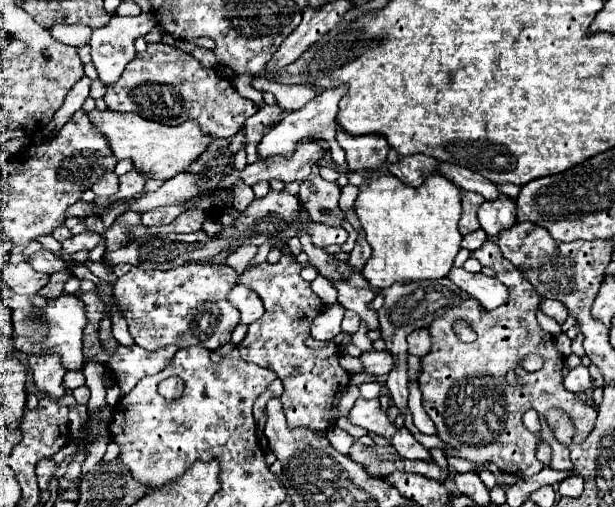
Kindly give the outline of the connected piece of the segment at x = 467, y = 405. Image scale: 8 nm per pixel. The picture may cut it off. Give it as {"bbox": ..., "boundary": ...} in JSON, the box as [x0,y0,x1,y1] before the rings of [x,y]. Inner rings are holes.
{"bbox":[418,241,596,477],"boundary":[[[486,241],[478,251],[472,253],[482,266],[491,266],[496,277],[509,289],[509,299],[494,311],[482,309],[476,299],[466,299],[462,307],[456,311],[448,311],[442,319],[436,319],[432,327],[428,327],[432,335],[432,349],[420,359],[420,377],[418,385],[422,391],[422,407],[428,417],[434,421],[438,429],[438,437],[448,443],[448,453],[470,459],[474,463],[492,461],[504,473],[512,473],[518,477],[532,477],[544,465],[536,459],[536,435],[530,433],[522,425],[522,415],[528,409],[536,409],[542,423],[542,439],[552,447],[550,469],[570,471],[570,447],[560,443],[554,437],[554,431],[546,423],[548,409],[562,409],[568,413],[576,433],[572,443],[582,443],[594,427],[596,409],[588,407],[574,393],[564,387],[564,355],[556,349],[554,337],[540,329],[536,321],[536,307],[540,297],[534,287],[516,271],[516,267],[500,255],[496,243]],[[464,321],[474,329],[478,339],[474,343],[464,343],[454,331],[454,323]],[[530,355],[542,355],[544,367],[540,371],[526,371],[520,367],[520,361]],[[514,371],[524,385],[520,389],[510,389],[504,381],[506,373]]]}

